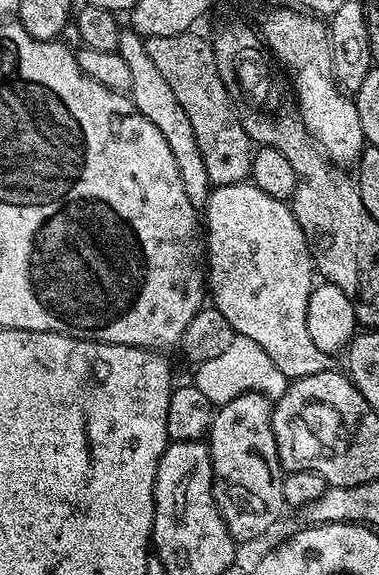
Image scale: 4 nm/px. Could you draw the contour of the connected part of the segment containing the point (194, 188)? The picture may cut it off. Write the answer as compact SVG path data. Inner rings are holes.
M121 29L115 51L130 67L132 85L130 97L133 107L138 112L142 112L142 116L146 116L146 120L150 120L150 124L154 124L154 128L162 132L162 136L166 136L166 144L170 144L170 152L174 152L174 164L178 164L178 176L182 176L182 188L186 188L186 200L190 200L190 204L198 208L204 208L210 191L206 164L202 164L202 152L198 152L198 140L194 140L194 128L190 125L182 104L178 104L174 91L170 89L170 84L166 84L162 72L158 72L154 60L150 60L150 52L146 52L144 39L135 30Z

